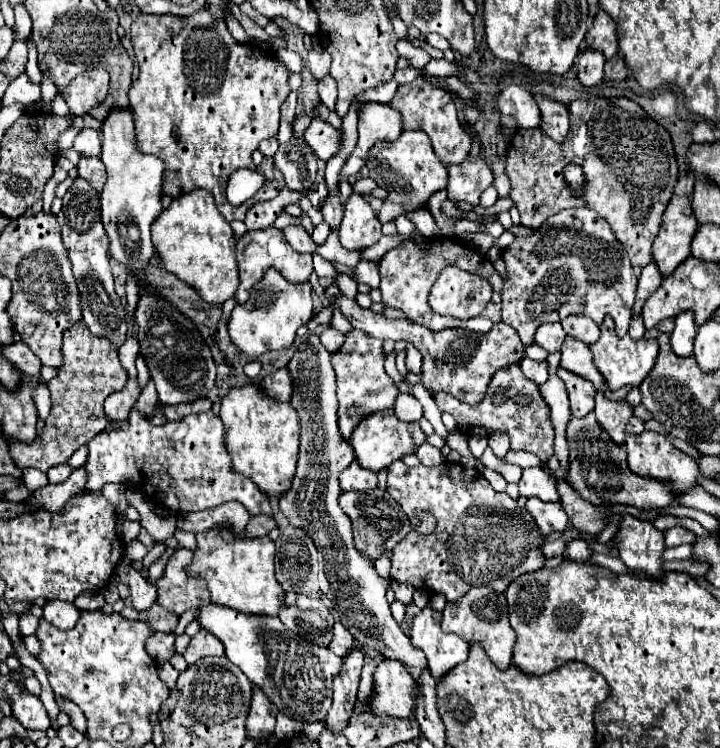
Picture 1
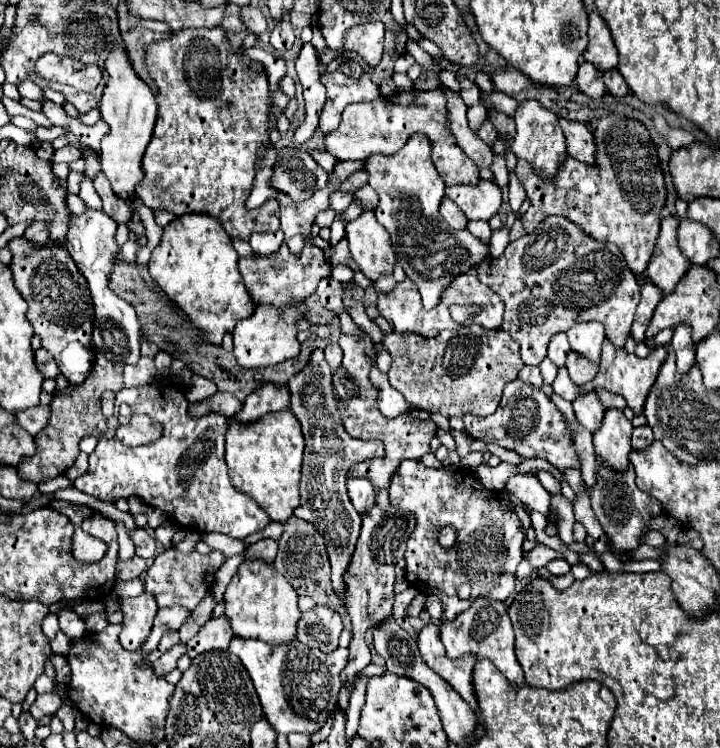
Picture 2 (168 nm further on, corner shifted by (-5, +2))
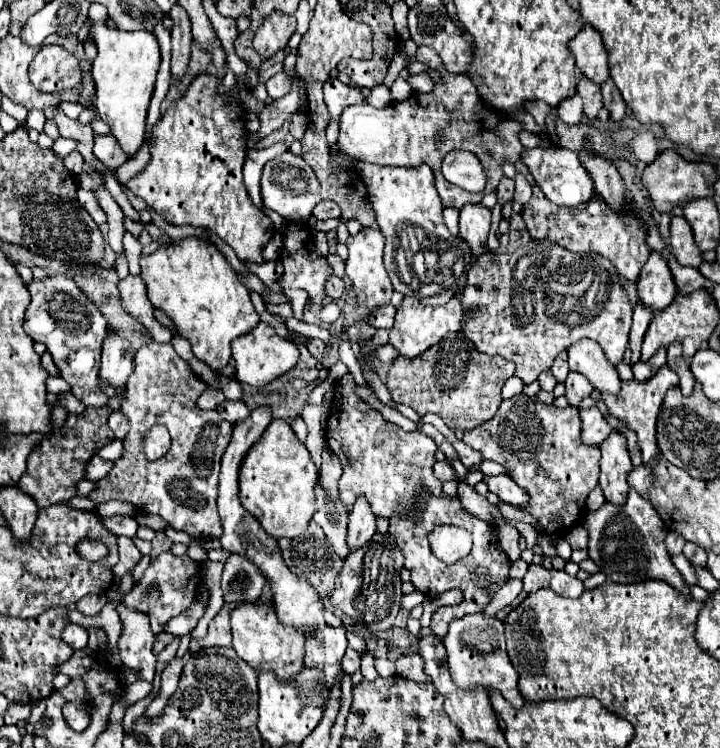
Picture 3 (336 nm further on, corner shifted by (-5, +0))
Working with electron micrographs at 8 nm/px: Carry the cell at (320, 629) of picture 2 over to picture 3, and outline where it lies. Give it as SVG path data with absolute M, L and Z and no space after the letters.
M323 626L317 634L309 634L305 640L305 668L317 668L323 672L323 686L329 692L343 676L341 658L347 650L347 638L343 628Z

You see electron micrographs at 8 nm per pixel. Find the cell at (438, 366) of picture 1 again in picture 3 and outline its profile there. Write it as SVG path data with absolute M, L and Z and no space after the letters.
M449 334L443 342L425 350L419 358L399 356L389 370L387 388L397 404L411 406L419 416L429 412L441 416L451 430L473 430L491 420L501 404L501 388L515 372L515 366L501 356L479 354L475 346L459 334Z

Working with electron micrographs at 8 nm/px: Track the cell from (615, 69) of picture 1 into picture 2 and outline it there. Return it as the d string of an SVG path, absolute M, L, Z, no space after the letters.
M613 68L613 70L607 70L607 72L603 74L603 80L605 80L605 86L607 86L607 90L609 90L613 96L625 96L625 94L629 92L629 88L627 88L627 82L623 80L623 76L619 74L619 70L617 70L617 68Z

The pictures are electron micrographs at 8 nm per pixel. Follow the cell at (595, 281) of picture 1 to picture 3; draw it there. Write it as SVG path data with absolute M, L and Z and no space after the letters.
M533 240L513 254L485 252L471 264L471 270L467 272L467 286L463 288L459 300L465 310L477 310L477 314L465 314L461 332L479 352L511 360L515 364L515 376L519 376L523 384L535 382L541 372L553 366L559 352L571 348L583 338L599 342L613 366L623 360L627 348L633 310L619 284L615 266L599 254L575 254L547 240Z

